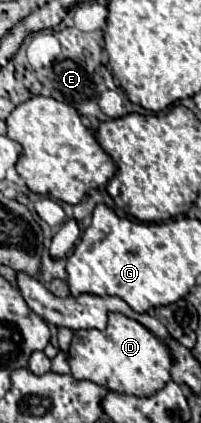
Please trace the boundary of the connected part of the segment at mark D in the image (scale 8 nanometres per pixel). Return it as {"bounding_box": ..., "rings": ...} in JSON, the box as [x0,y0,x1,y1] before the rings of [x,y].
{"bounding_box":[68,312,172,396],"rings":[[[112,312],[108,314],[108,326],[104,332],[94,328],[74,332],[68,364],[76,380],[90,380],[126,396],[152,396],[170,380],[172,358],[168,348],[148,328],[124,314]]]}

